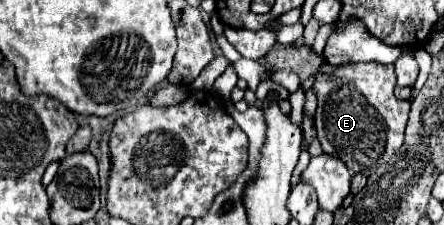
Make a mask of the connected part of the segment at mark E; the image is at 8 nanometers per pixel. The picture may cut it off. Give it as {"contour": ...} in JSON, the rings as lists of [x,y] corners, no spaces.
{"contour":[[[377,61],[345,63],[345,65],[339,65],[333,73],[315,75],[313,91],[317,95],[319,107],[317,107],[313,123],[315,123],[317,137],[323,145],[323,151],[327,155],[339,157],[351,173],[369,175],[375,167],[387,163],[397,153],[397,149],[405,143],[405,127],[407,127],[407,119],[409,119],[411,101],[397,99],[393,89],[395,89],[395,71],[393,71],[391,63],[389,65],[383,65]]]}

